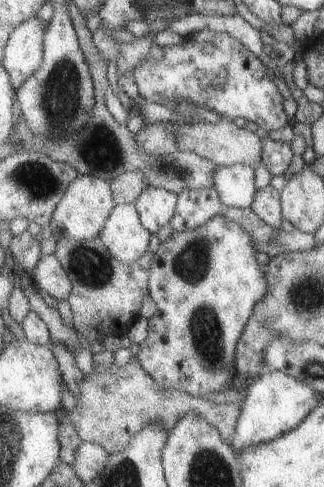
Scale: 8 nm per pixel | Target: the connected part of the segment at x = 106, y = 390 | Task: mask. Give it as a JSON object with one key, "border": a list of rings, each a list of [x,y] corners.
{"border":[[[132,357],[121,366],[112,364],[103,372],[92,370],[85,375],[79,388],[81,390],[79,396],[75,397],[75,408],[68,412],[69,421],[73,423],[83,441],[101,444],[109,453],[123,451],[147,424],[153,424],[153,420],[164,425],[170,433],[180,423],[181,418],[191,412],[205,417],[205,420],[219,430],[225,442],[230,444],[230,434],[237,428],[244,401],[213,402],[206,397],[196,397],[177,389],[161,388],[144,369],[138,357]]]}

